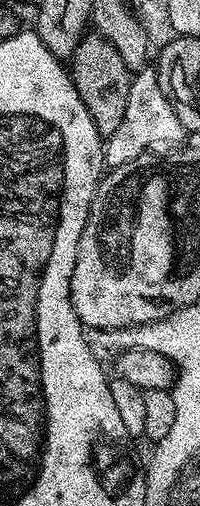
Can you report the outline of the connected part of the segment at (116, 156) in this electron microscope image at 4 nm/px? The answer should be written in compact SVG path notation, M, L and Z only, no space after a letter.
M147 65L137 72L130 80L128 93L128 109L124 109L124 119L116 133L112 133L104 143L104 163L113 169L128 161L138 159L147 154L157 143L183 142L184 123L161 83L158 82L158 72L153 66Z

